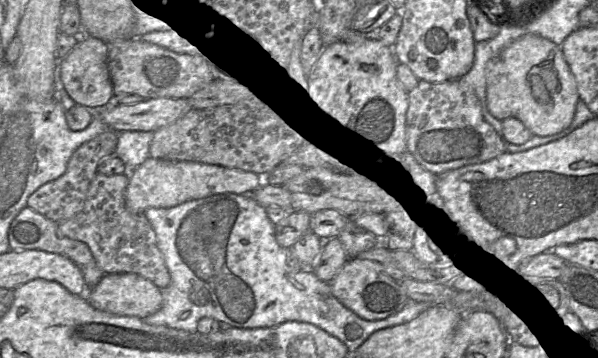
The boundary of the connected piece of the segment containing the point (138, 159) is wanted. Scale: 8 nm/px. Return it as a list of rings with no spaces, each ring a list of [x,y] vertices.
[[[124,131],[118,133],[118,143],[115,156],[125,164],[126,173],[131,174],[134,169],[143,164],[150,155],[150,144],[154,132]]]

